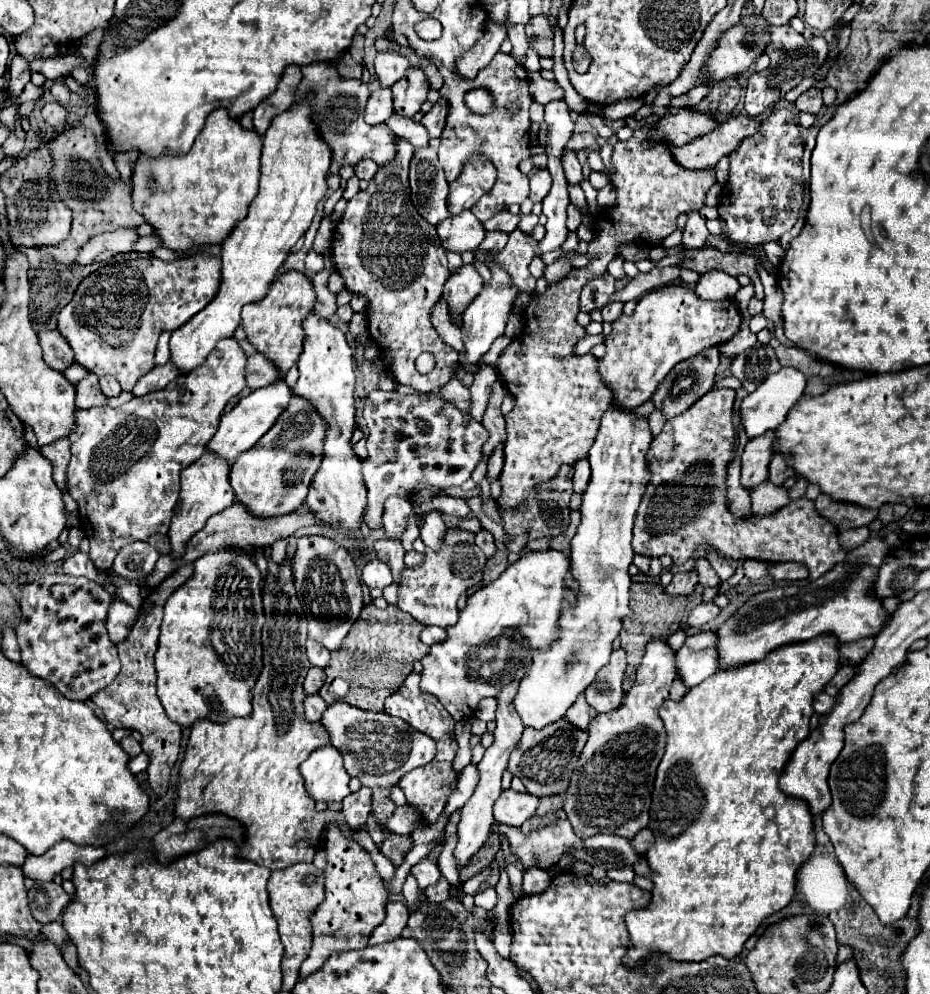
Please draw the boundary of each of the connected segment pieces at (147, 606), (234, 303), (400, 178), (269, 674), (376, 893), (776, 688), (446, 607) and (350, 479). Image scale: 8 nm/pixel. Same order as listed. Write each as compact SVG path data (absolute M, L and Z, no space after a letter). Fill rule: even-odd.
M187 564L179 572L171 574L167 580L163 580L159 586L155 586L149 592L149 596L141 604L139 620L135 622L135 628L131 630L131 636L127 636L127 640L123 644L119 644L119 660L121 660L119 676L107 688L103 688L95 696L91 696L95 706L101 708L103 716L107 718L107 722L113 728L129 728L129 730L141 732L141 736L143 736L141 748L149 756L149 766L147 766L149 784L157 794L167 792L171 768L177 760L179 746L181 746L181 726L177 722L169 720L159 696L155 694L157 674L155 674L153 654L157 650L163 606L165 606L167 598L171 596L171 592L175 592L175 588L179 588L191 576L191 572L193 572L193 564Z
M295 102L289 110L283 114L275 116L269 130L263 136L263 154L261 154L261 186L259 194L251 200L247 208L247 216L237 222L237 226L229 232L229 236L219 244L221 248L221 284L215 294L215 298L201 310L197 312L189 322L185 322L181 328L171 332L171 364L187 374L199 364L205 362L209 352L215 348L215 344L221 338L227 338L235 332L235 328L241 322L241 308L249 302L259 300L265 296L267 286L273 282L277 276L277 270L283 266L285 258L289 256L291 248L295 242L307 232L313 216L315 216L315 206L319 200L325 198L327 192L327 176L329 176L329 166L331 166L331 148L329 144L321 138L317 126L311 120L313 106L303 102Z
M399 140L399 156L379 168L375 178L369 182L369 188L353 196L335 228L333 234L333 262L337 272L345 280L345 288L353 294L361 294L369 300L367 318L369 318L369 334L377 344L381 354L387 360L387 368L395 382L411 386L417 392L435 392L451 380L451 364L459 358L459 352L447 346L437 330L431 324L431 310L439 304L443 296L443 282L449 276L447 270L447 254L439 244L437 228L429 224L417 208L411 204L411 188L409 188L409 162L413 156L413 146L405 140ZM421 352L431 352L437 360L437 366L429 374L419 374L415 370L415 358Z
M289 558L287 562L279 564L277 574L269 572L263 580L263 670L251 690L253 710L245 718L235 716L227 722L213 722L203 718L193 724L185 760L181 766L183 780L179 782L179 798L175 804L175 812L183 820L203 816L209 812L221 812L241 820L247 828L247 842L241 846L239 856L263 864L269 870L287 868L297 862L313 862L315 848L325 825L333 821L338 822L340 829L347 836L351 836L353 832L347 827L339 811L327 809L322 814L315 812L315 802L305 794L303 776L299 772L299 764L307 760L313 750L331 742L329 732L321 722L307 722L303 716L303 682L311 664L303 652L303 644L307 640L307 620L301 612L303 608L299 600L301 598L297 598L295 592L293 566Z
M337 824L327 826L325 834L325 852L327 852L327 868L325 868L325 900L311 914L313 924L313 946L309 956L303 960L299 978L311 976L319 970L327 956L343 950L363 950L367 948L367 940L371 932L385 920L387 906L387 888L381 876L375 870L375 864L369 858L369 852L343 836Z
M821 634L817 638L805 640L805 642L793 642L785 644L773 652L769 652L759 662L747 662L735 668L723 668L717 670L713 676L697 684L695 688L689 688L689 692L683 696L683 700L665 700L665 704L659 710L659 716L663 718L663 724L667 728L667 748L665 756L657 768L655 778L655 790L653 790L653 804L651 804L651 832L655 834L655 846L647 850L649 866L655 874L653 884L653 900L647 908L629 912L625 916L629 936L631 936L631 950L625 958L627 966L635 966L639 958L645 958L655 952L667 952L675 960L705 960L713 954L721 954L725 958L735 958L743 952L745 940L757 930L757 926L773 912L785 908L793 894L795 894L795 876L803 862L809 860L813 848L815 848L815 828L813 828L813 814L803 798L787 796L779 788L779 778L789 764L795 748L809 736L809 720L813 714L813 700L823 690L823 686L835 676L839 670L839 640L833 634Z
M451 528L447 530L445 536L445 546L439 552L431 552L427 548L425 552L425 562L417 568L407 568L403 572L403 580L399 584L399 610L411 614L417 622L429 626L453 626L459 620L459 610L457 610L457 600L459 596L481 582L483 568L485 568L487 558L483 556L481 548L475 546L475 534L461 530L461 528Z
M311 314L303 322L305 328L305 346L299 356L299 380L293 386L293 394L307 400L315 406L317 414L327 422L325 442L321 466L313 476L309 486L307 504L311 512L315 512L323 524L329 524L331 530L347 534L355 540L357 558L367 558L365 542L357 540L361 534L361 518L365 504L365 484L359 472L361 462L351 448L351 436L355 430L355 406L353 406L353 388L355 388L355 372L353 372L353 348L347 344L345 334L337 330L331 322Z

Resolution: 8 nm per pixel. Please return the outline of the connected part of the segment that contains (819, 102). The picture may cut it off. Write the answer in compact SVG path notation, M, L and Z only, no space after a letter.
M811 88L807 92L803 92L797 98L797 108L801 112L811 112L811 114L819 114L823 110L823 98L821 98L821 90L819 88Z

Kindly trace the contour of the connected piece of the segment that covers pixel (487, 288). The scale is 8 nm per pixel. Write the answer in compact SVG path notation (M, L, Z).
M491 268L491 272L493 272L493 280L485 282L479 296L463 312L463 324L461 324L461 334L463 334L463 344L465 344L463 356L469 364L479 362L483 354L489 350L489 346L493 344L493 340L503 334L509 310L517 298L517 292L511 288L511 282L507 280L507 274L499 272L499 268Z

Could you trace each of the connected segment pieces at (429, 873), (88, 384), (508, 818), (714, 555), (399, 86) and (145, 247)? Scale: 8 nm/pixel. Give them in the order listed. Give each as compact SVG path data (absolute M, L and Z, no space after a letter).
M425 858L413 866L413 874L415 874L415 878L417 878L421 890L423 890L423 888L429 888L429 886L433 886L433 884L437 884L439 878L441 878L439 866L437 866L435 862L425 860Z
M89 372L77 386L77 408L91 408L91 406L103 406L105 396L99 390L99 378Z
M511 788L503 790L493 806L493 816L497 822L519 828L525 820L529 820L539 806L539 798L527 792L515 792Z
M709 552L709 554L707 554L707 560L711 562L713 570L719 574L719 578L721 578L723 582L727 582L727 580L735 574L735 568L727 562L725 556L719 556L719 552Z
M409 68L405 72L405 78L401 78L391 90L395 114L413 118L421 110L421 104L427 100L429 82L419 68Z
M143 236L141 240L137 240L135 244L135 252L153 252L155 248L161 246L161 240L157 236Z

